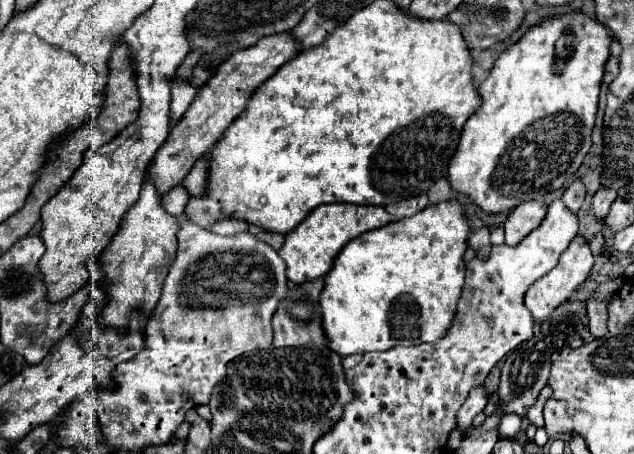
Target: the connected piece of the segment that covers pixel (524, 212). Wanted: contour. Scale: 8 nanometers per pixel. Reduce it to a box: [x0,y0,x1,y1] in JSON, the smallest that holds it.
[503,201,547,245]

